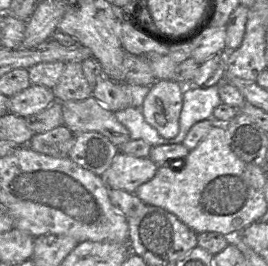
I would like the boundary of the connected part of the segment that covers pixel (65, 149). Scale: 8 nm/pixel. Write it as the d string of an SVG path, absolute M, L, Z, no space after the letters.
M63 124L50 131L34 134L28 146L38 153L64 158L69 155L74 141L75 135Z

